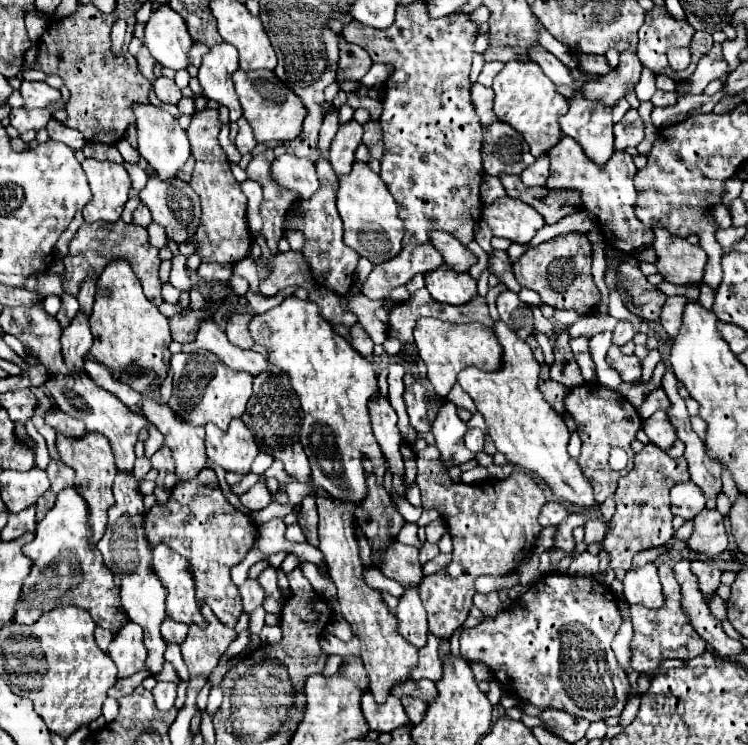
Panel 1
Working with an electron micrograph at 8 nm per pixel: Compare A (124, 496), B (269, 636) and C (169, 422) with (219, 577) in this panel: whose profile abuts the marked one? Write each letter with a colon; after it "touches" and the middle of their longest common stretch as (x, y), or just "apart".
A: touches (145, 531)
B: apart
C: touches (193, 477)

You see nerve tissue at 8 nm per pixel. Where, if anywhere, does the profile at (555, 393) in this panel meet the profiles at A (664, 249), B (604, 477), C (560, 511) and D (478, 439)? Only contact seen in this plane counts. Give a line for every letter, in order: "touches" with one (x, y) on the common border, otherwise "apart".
A: apart
B: touches (563, 401)
C: apart
D: apart

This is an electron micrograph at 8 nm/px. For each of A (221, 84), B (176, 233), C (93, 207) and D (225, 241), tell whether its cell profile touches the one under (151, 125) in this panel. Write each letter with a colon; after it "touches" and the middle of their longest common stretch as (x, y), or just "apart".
A: apart
B: touches (161, 177)
C: apart
D: touches (189, 142)

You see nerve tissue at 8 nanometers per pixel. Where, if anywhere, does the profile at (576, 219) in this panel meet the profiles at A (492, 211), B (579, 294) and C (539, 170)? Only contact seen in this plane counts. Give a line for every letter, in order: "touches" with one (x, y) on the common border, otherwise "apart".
A: touches (536, 232)
B: touches (558, 235)
C: apart

